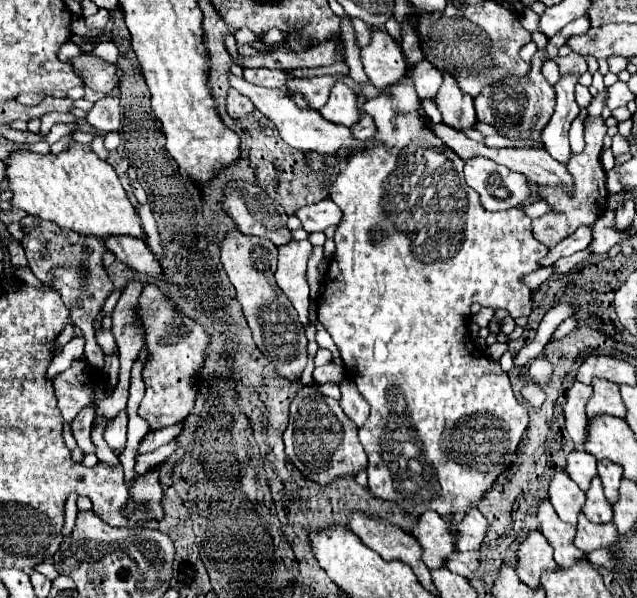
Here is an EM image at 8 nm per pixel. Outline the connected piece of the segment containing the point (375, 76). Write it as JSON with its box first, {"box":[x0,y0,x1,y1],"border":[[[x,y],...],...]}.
{"box":[361,29,407,89],"border":[[[371,29],[371,43],[361,49],[361,63],[377,89],[397,83],[407,67],[397,41],[383,29]]]}

